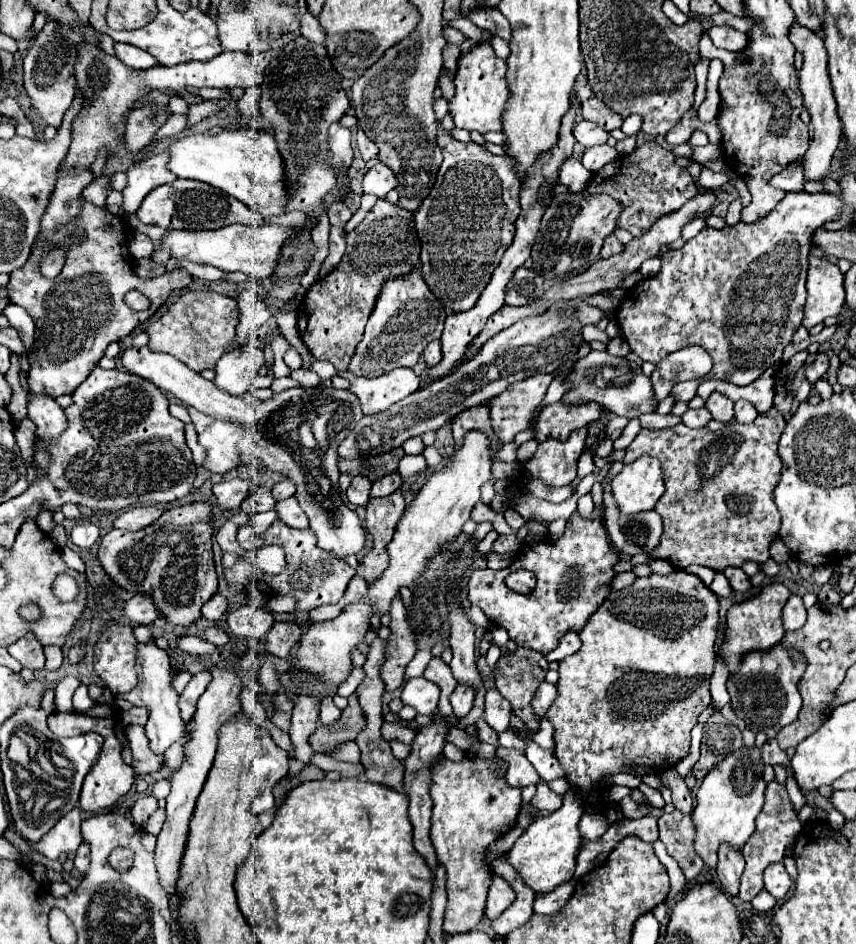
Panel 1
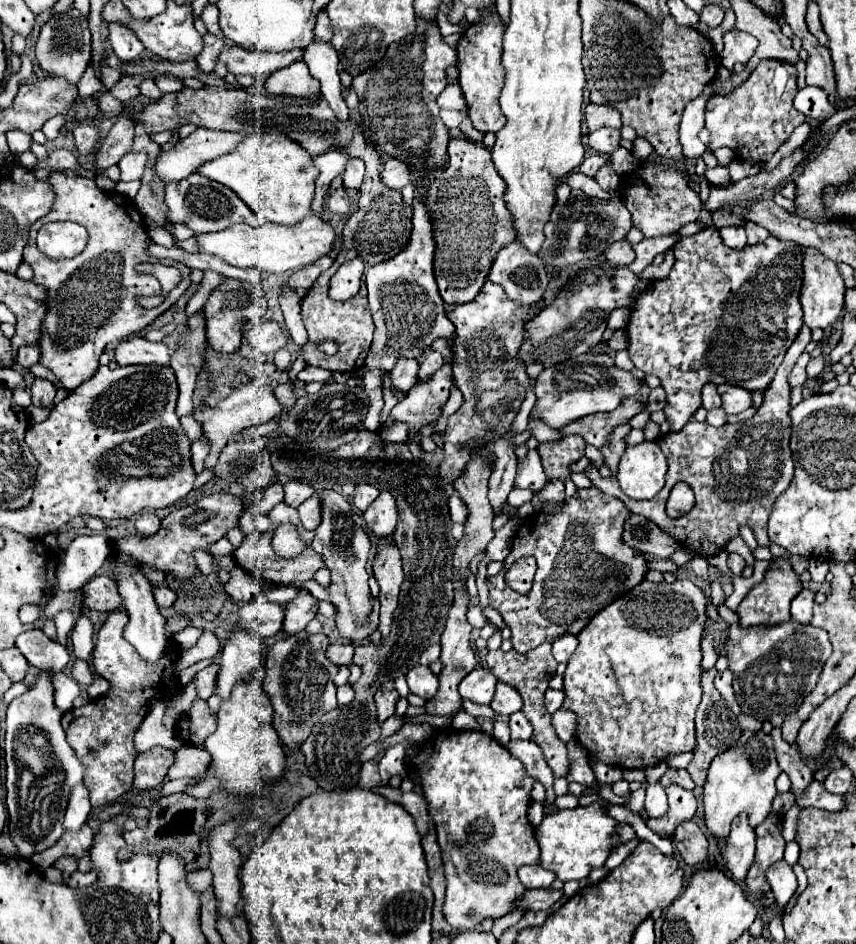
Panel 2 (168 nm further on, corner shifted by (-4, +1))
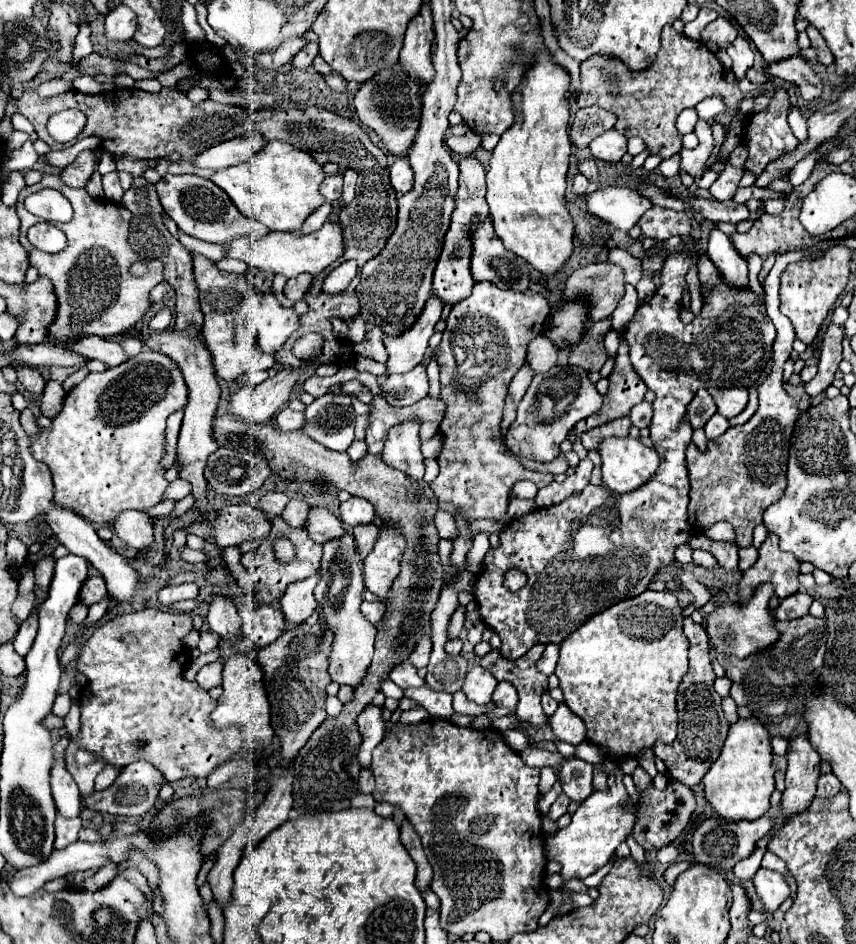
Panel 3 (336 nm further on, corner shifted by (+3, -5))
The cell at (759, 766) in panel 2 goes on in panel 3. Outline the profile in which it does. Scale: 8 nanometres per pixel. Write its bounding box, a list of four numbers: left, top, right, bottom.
[702,718,774,820]

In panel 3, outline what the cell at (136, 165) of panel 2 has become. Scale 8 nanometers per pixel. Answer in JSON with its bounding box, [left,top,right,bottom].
[102,170,124,202]

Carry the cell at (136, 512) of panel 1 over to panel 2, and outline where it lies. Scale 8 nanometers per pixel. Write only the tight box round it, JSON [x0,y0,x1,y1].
[135,512,161,536]

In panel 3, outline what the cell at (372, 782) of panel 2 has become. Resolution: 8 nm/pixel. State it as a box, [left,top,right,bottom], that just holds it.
[352,792,374,808]

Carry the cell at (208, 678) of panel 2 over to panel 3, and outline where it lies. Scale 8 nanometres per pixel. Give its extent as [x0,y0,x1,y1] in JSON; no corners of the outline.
[196,662,222,690]

